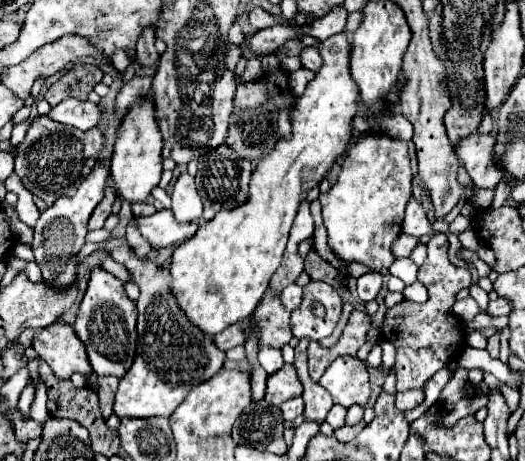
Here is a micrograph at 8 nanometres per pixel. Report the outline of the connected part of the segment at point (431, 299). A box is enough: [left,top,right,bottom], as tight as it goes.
[382,233,470,391]

